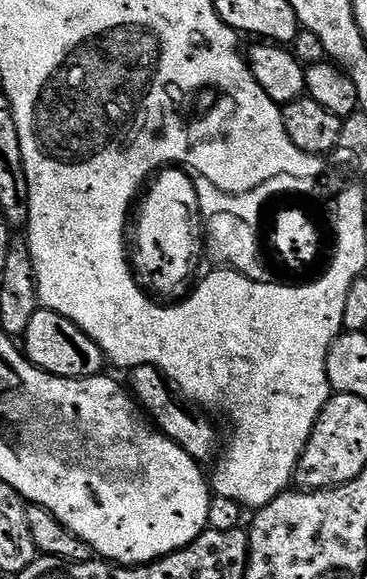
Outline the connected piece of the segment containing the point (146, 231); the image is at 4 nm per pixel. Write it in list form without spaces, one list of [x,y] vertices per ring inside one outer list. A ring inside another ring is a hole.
[[[180,168],[161,169],[147,187],[138,206],[140,219],[134,222],[135,273],[149,291],[164,300],[189,297],[194,286],[192,277],[200,266],[200,253],[206,250],[206,222],[202,214],[200,218],[200,194],[191,177]]]

